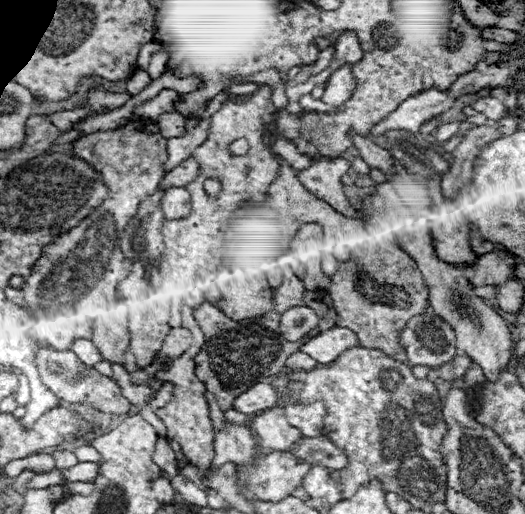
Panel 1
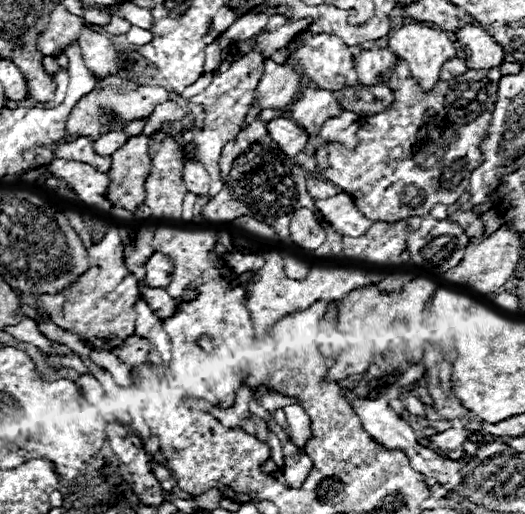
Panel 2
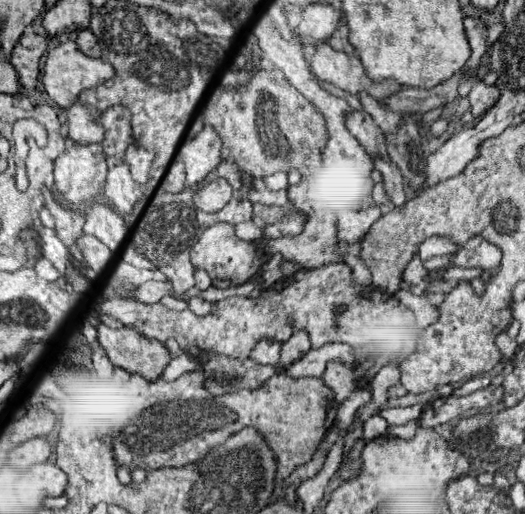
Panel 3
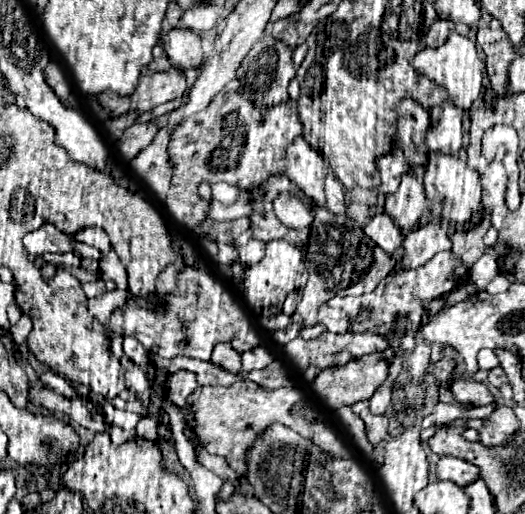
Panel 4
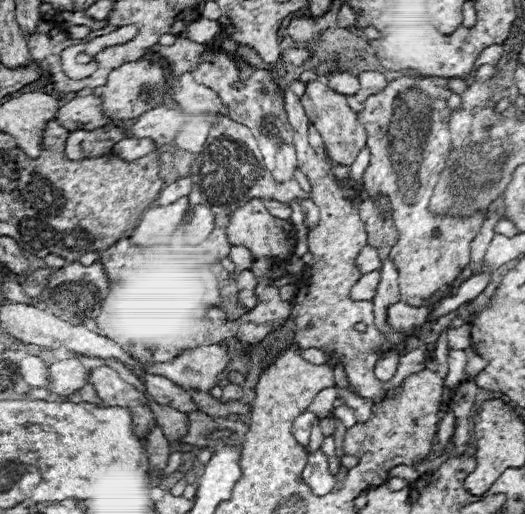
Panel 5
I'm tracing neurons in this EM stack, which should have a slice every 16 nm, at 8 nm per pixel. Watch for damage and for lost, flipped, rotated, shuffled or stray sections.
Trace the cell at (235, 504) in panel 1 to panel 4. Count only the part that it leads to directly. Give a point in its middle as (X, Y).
(466, 245)

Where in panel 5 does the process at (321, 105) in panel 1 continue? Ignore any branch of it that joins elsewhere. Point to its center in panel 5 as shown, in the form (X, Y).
(323, 406)

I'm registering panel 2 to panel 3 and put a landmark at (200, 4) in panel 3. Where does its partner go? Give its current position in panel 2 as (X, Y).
(500, 171)

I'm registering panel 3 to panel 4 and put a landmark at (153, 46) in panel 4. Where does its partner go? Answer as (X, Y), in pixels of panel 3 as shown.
(349, 27)

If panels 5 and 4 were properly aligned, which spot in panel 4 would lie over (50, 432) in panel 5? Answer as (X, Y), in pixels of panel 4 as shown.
(125, 9)

